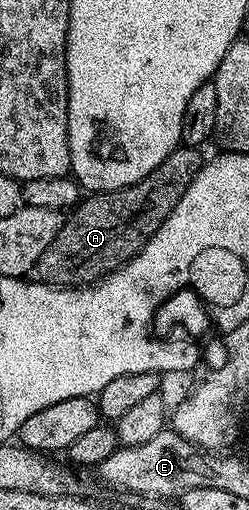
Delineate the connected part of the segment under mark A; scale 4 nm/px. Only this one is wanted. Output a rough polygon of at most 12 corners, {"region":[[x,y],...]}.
{"region":[[178,145],[135,185],[82,198],[36,256],[50,287],[136,260],[203,162]]}

